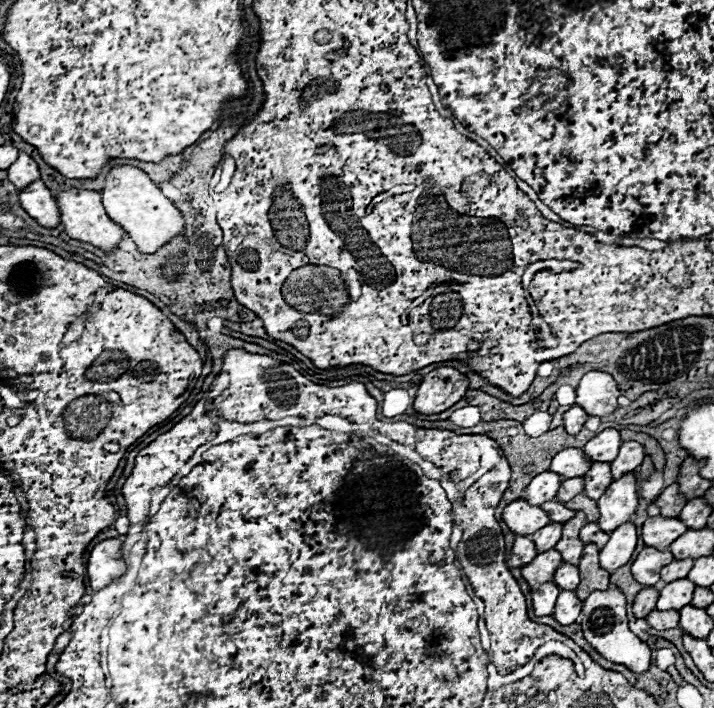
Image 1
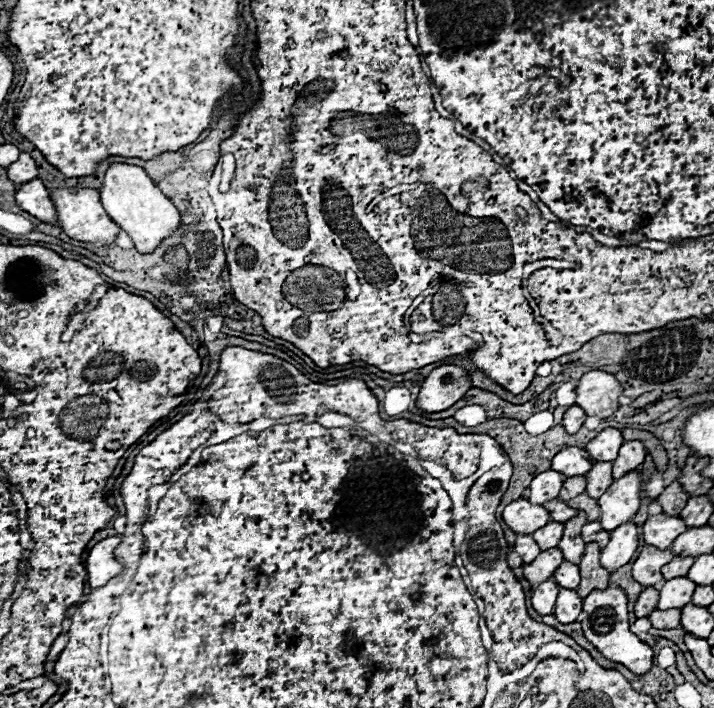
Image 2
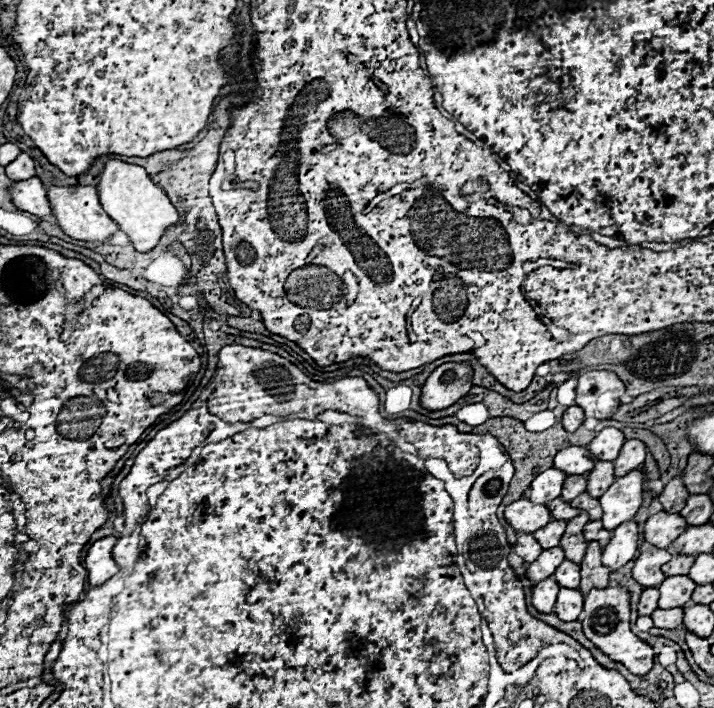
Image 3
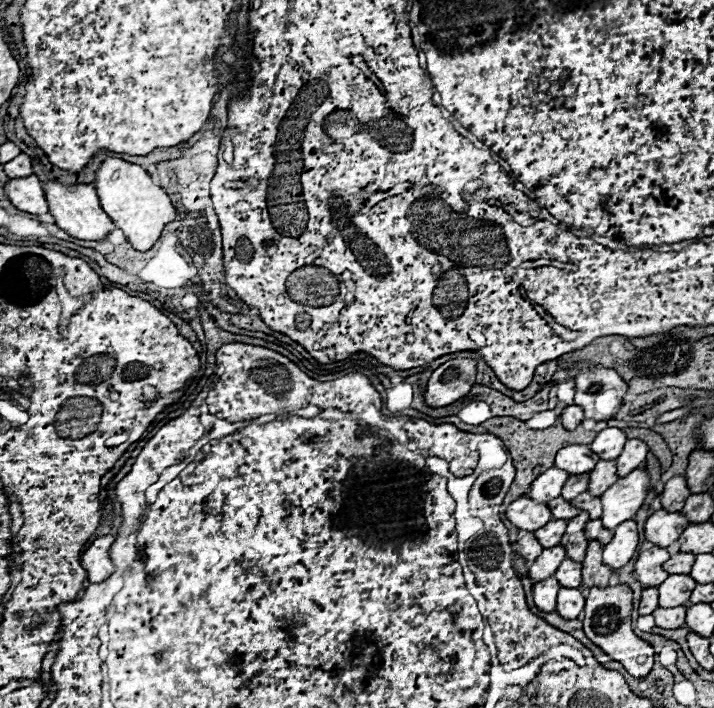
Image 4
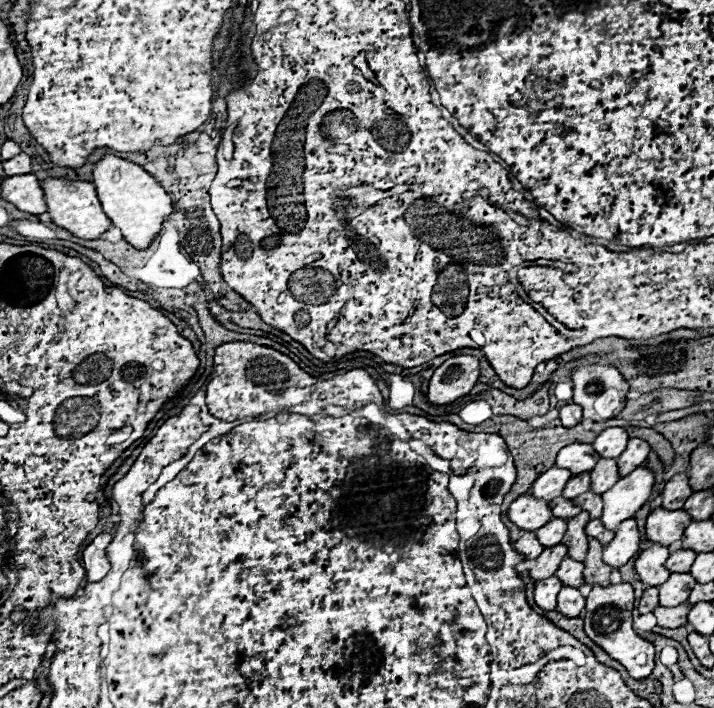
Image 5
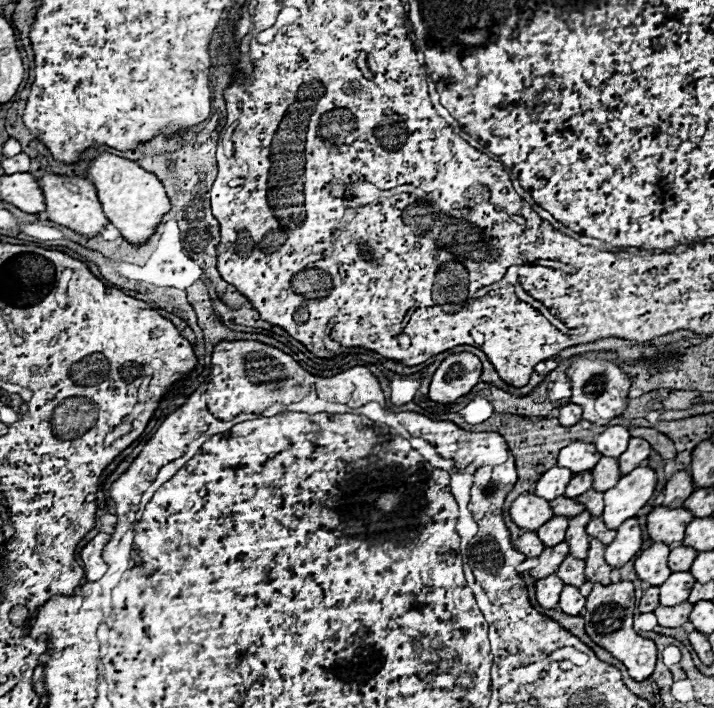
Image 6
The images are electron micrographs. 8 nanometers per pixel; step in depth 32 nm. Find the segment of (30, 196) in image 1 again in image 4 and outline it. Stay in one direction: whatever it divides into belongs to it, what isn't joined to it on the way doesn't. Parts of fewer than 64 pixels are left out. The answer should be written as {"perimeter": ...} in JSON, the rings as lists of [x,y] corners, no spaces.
{"perimeter":[[[34,174],[28,178],[10,178],[4,186],[4,194],[22,212],[36,216],[48,212],[42,182]]]}

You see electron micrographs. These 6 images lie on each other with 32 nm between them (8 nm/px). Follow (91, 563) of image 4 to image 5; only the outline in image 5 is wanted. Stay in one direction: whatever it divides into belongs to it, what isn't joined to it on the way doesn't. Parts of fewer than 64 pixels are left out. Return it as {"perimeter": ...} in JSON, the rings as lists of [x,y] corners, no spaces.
{"perimeter":[[[98,534],[82,552],[82,564],[86,568],[86,578],[88,582],[98,582],[102,580],[108,570],[110,562],[106,560],[106,546],[112,542],[112,534]]]}

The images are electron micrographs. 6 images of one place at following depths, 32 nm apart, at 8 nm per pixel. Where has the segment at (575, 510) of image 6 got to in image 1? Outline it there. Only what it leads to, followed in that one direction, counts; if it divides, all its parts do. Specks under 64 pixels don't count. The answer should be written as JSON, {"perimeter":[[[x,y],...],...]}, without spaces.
{"perimeter":[[[550,500],[550,502],[544,502],[542,504],[542,508],[548,512],[548,516],[550,516],[550,522],[560,522],[560,524],[564,524],[564,522],[568,522],[570,518],[574,518],[574,510],[568,510],[562,502],[556,502],[556,500]]]}

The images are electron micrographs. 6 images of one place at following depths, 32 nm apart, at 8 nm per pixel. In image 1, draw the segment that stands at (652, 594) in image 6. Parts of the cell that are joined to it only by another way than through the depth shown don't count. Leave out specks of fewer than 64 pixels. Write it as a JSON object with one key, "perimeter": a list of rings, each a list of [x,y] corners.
{"perimeter":[[[646,586],[638,592],[636,600],[634,600],[634,606],[632,606],[632,612],[636,618],[646,618],[654,608],[656,608],[656,602],[658,602],[658,596],[660,592],[654,588],[654,586]]]}

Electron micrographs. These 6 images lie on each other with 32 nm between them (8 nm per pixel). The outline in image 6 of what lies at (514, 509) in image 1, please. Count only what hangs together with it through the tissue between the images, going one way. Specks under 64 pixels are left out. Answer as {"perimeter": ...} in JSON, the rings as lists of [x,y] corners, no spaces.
{"perimeter":[[[526,492],[512,502],[510,516],[516,526],[524,530],[538,530],[544,522],[548,522],[548,518],[552,518],[552,508],[544,498]]]}

